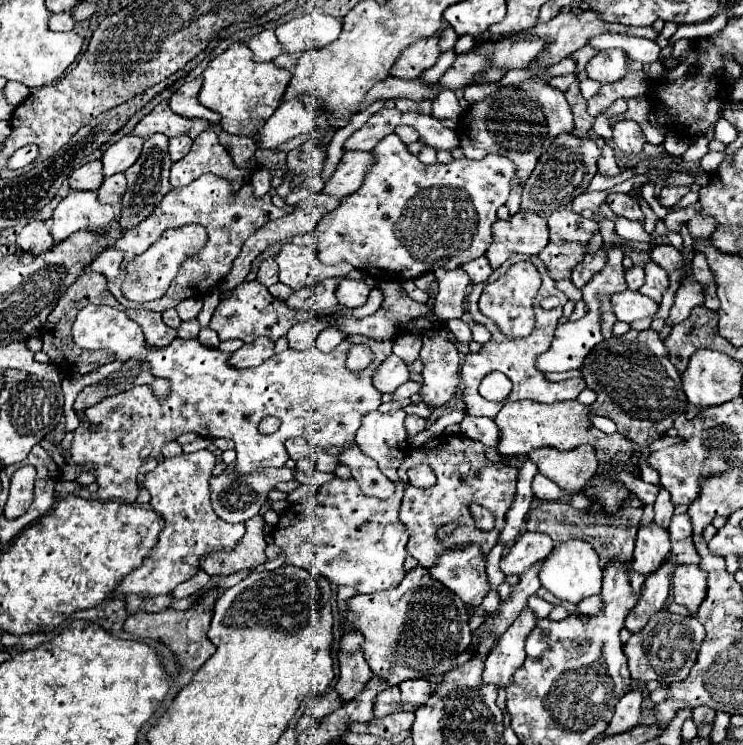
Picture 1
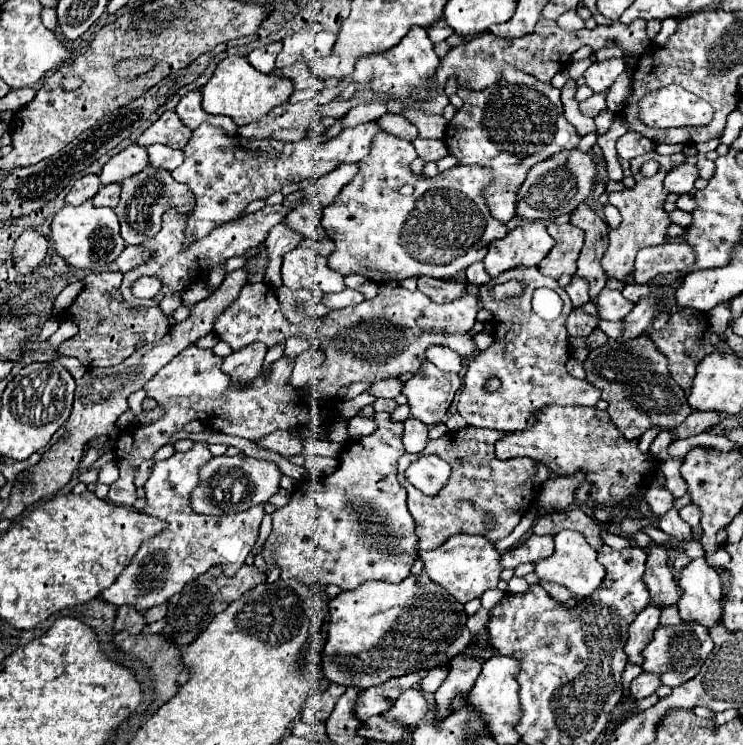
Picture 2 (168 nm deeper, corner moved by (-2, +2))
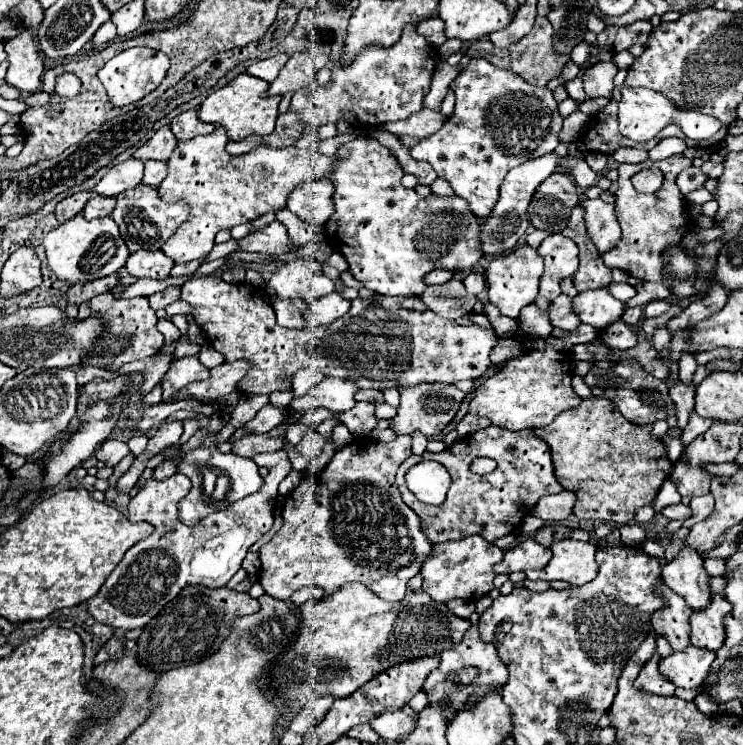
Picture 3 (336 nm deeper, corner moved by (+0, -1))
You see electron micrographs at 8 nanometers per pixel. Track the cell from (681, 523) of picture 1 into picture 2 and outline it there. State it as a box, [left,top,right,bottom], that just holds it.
[679,503,701,527]

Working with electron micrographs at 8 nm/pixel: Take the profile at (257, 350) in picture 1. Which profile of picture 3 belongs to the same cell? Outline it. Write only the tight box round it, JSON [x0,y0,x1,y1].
[179,360,251,400]

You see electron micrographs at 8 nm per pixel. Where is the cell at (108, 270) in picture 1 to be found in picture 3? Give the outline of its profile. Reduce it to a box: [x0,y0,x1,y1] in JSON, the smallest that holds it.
[125,250,175,278]

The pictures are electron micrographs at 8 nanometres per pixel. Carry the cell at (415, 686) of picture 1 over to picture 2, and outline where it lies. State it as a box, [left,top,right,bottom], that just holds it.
[381,689,429,729]

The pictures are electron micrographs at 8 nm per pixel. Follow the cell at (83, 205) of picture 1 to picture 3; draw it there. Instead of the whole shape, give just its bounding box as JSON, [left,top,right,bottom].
[43,214,129,284]

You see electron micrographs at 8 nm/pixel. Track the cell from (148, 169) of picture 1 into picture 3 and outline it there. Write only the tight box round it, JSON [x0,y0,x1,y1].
[113,184,189,252]

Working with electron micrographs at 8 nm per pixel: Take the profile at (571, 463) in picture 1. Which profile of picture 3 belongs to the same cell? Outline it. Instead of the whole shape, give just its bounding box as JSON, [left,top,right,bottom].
[533,490,575,522]

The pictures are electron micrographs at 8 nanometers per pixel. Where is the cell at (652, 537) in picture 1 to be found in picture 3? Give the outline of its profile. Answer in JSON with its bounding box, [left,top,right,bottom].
[651,584,689,650]

